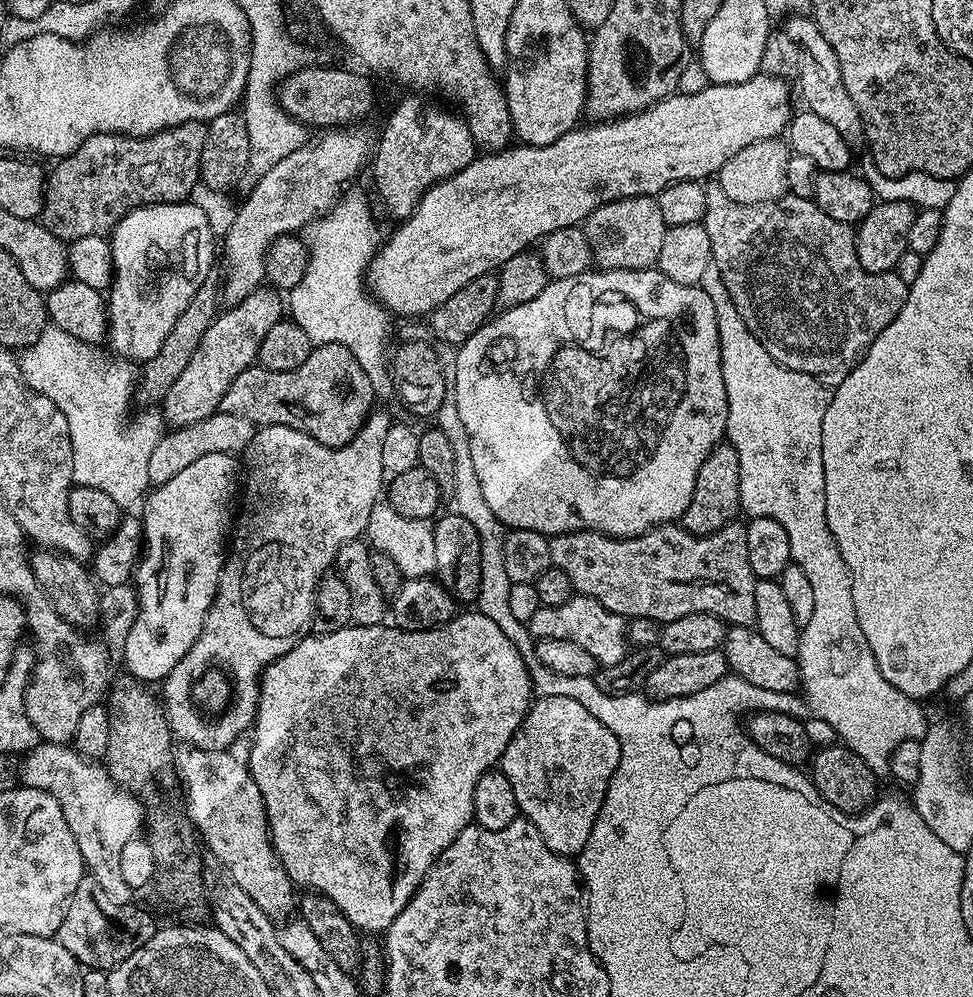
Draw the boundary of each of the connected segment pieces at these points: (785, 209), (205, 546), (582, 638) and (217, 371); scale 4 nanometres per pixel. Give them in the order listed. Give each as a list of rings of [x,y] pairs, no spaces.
[[[718,182],[705,183],[704,193],[706,194],[706,214],[702,223],[706,234],[710,234],[712,262],[718,270],[722,282],[726,282],[726,290],[730,290],[730,298],[738,310],[742,322],[746,322],[750,334],[754,334],[754,338],[758,338],[758,342],[770,354],[770,358],[774,358],[782,366],[786,366],[790,370],[798,370],[802,374],[810,374],[810,378],[814,378],[829,390],[837,388],[842,382],[842,378],[846,378],[846,374],[850,374],[850,370],[854,370],[854,366],[858,366],[858,362],[868,353],[874,338],[878,338],[878,334],[882,334],[882,330],[886,330],[886,326],[890,326],[890,322],[894,322],[898,310],[902,310],[904,300],[908,297],[908,285],[904,284],[902,278],[897,276],[895,271],[874,274],[865,270],[858,262],[856,233],[853,225],[843,224],[830,218],[830,214],[826,214],[816,205],[815,199],[807,200],[785,194],[780,199],[771,200],[765,204],[739,204],[726,198],[726,194]]]
[[[206,454],[206,458],[198,458],[198,462],[186,466],[186,470],[181,470],[175,478],[170,478],[170,482],[155,485],[145,495],[142,501],[144,546],[135,571],[138,580],[140,576],[140,584],[135,585],[138,607],[130,634],[126,634],[122,642],[124,664],[128,667],[129,677],[140,682],[163,682],[198,638],[206,614],[216,597],[220,571],[224,569],[237,500],[238,460],[236,456],[226,454]]]
[[[573,594],[570,602],[562,602],[562,606],[541,606],[527,626],[532,635],[541,640],[554,638],[582,646],[582,650],[594,654],[601,665],[618,662],[621,656],[628,655],[630,651],[625,617],[606,610],[606,606],[588,596]]]
[[[268,286],[254,289],[250,295],[242,298],[242,302],[238,302],[238,306],[224,308],[210,330],[202,334],[202,342],[198,342],[198,350],[194,350],[190,363],[182,370],[182,374],[178,374],[174,386],[170,386],[164,395],[162,415],[165,425],[169,429],[194,426],[194,422],[202,422],[202,418],[210,418],[215,414],[222,402],[222,394],[230,390],[230,382],[234,382],[242,370],[257,363],[258,346],[262,346],[266,330],[271,330],[285,312],[281,293]]]

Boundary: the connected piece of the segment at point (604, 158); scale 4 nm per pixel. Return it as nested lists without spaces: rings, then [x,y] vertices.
[[[757,74],[746,82],[738,82],[737,84],[709,83],[708,87],[703,88],[698,94],[693,96],[679,94],[667,96],[665,100],[659,100],[657,104],[651,104],[645,112],[636,112],[633,116],[621,116],[618,120],[596,122],[588,126],[592,128],[577,126],[562,138],[558,138],[558,142],[550,142],[550,146],[534,146],[533,148],[509,146],[500,149],[498,152],[477,155],[476,159],[470,162],[470,166],[466,166],[466,170],[462,170],[458,174],[446,178],[442,183],[429,188],[427,194],[418,202],[418,206],[411,216],[397,227],[400,229],[389,240],[387,237],[381,243],[379,252],[368,266],[366,273],[367,287],[370,289],[371,295],[393,317],[427,317],[435,308],[442,306],[442,302],[446,302],[446,298],[450,298],[450,294],[458,294],[458,290],[462,290],[462,286],[466,286],[466,282],[474,282],[474,278],[478,278],[487,272],[496,272],[506,262],[510,262],[510,258],[514,258],[514,254],[529,251],[533,245],[549,236],[554,230],[577,227],[594,210],[598,210],[598,206],[609,204],[615,200],[625,200],[631,196],[651,196],[655,198],[662,189],[679,180],[707,181],[709,178],[715,177],[722,165],[730,162],[730,158],[734,158],[734,154],[738,154],[738,150],[746,150],[746,146],[750,146],[754,142],[777,139],[787,129],[788,121],[794,115],[792,96],[788,93],[788,87],[790,87],[789,81],[780,80],[777,76],[763,74]]]

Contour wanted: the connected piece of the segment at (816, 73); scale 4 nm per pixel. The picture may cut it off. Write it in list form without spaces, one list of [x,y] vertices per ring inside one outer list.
[[[792,14],[787,17],[788,24],[784,24],[782,31],[790,34],[790,38],[796,40],[796,45],[800,48],[800,96],[805,100],[807,111],[818,114],[818,118],[826,118],[838,134],[850,145],[853,150],[860,150],[865,147],[864,127],[862,118],[858,114],[858,106],[854,106],[854,100],[850,94],[846,94],[846,86],[842,82],[842,72],[838,66],[838,56],[822,38],[822,30],[812,21],[811,15]]]

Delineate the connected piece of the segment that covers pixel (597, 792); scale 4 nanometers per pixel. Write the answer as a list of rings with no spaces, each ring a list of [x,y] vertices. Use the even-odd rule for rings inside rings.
[[[541,696],[529,707],[527,716],[520,723],[520,729],[510,738],[506,750],[500,755],[499,771],[510,778],[510,787],[514,789],[514,798],[518,798],[520,816],[538,826],[538,834],[560,856],[579,857],[580,851],[594,830],[598,810],[606,798],[610,778],[620,761],[618,738],[582,706],[569,696]]]

